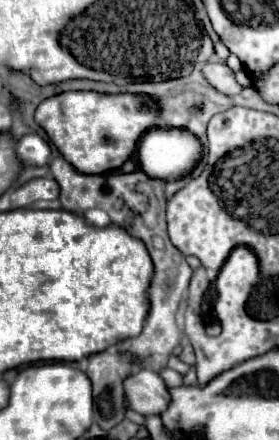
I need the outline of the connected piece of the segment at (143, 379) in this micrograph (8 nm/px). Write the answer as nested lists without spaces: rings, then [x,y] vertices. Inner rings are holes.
[[[141,368],[139,372],[127,376],[123,380],[123,388],[127,406],[143,416],[161,414],[171,400],[161,376],[149,368]]]

